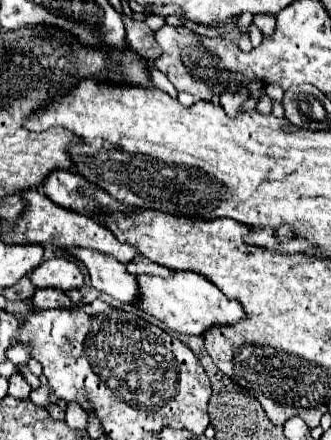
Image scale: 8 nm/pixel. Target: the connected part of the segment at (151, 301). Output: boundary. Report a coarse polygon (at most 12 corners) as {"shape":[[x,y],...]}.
{"shape":[[193,270],[137,274],[133,306],[173,332],[237,324],[243,306]]}

